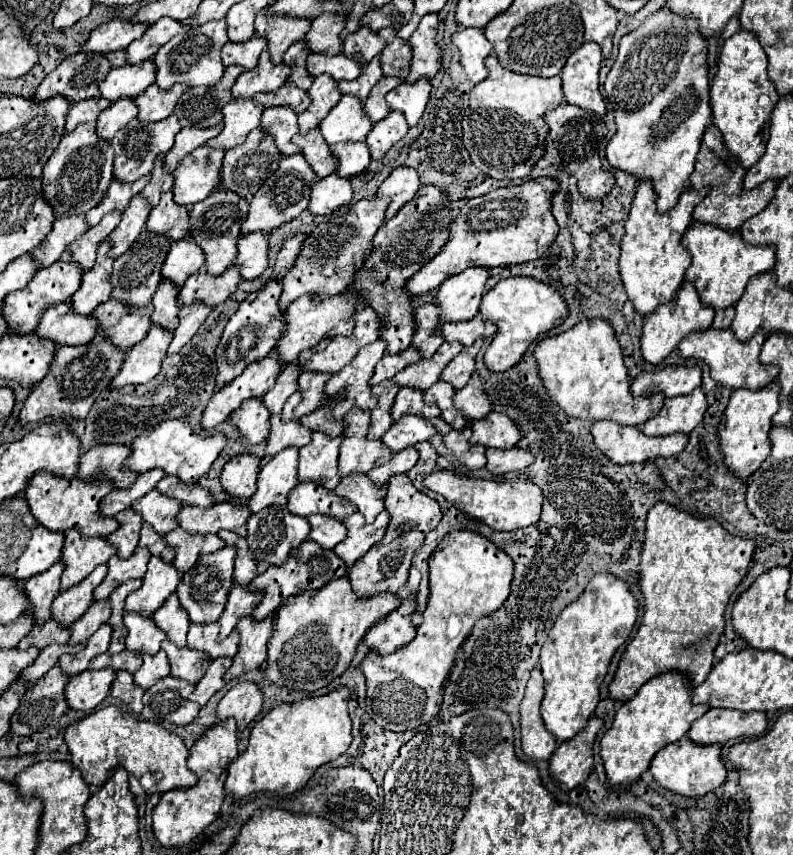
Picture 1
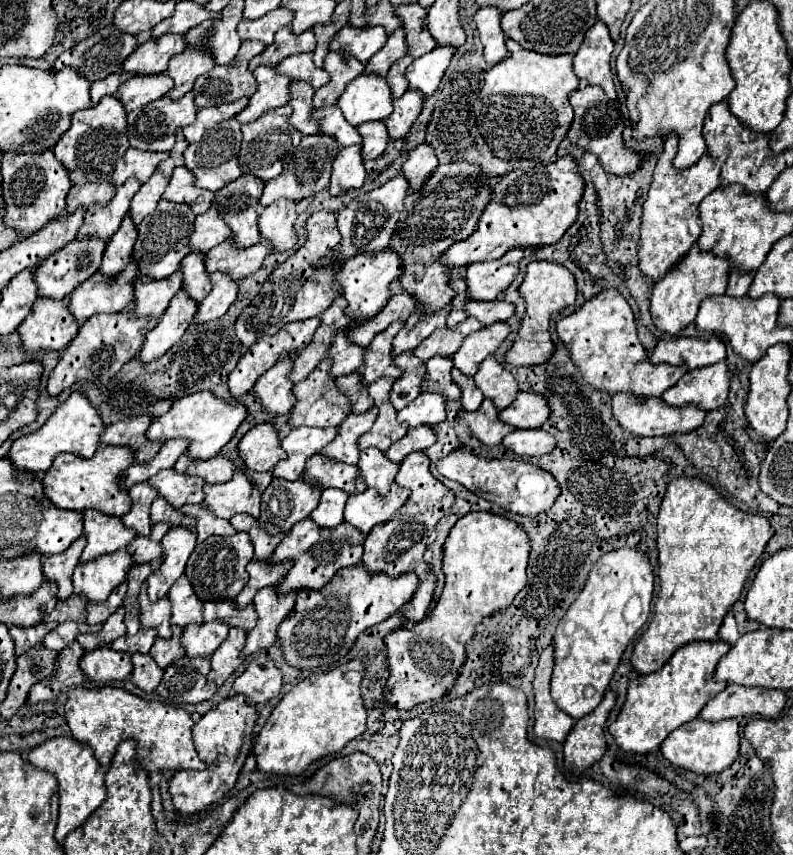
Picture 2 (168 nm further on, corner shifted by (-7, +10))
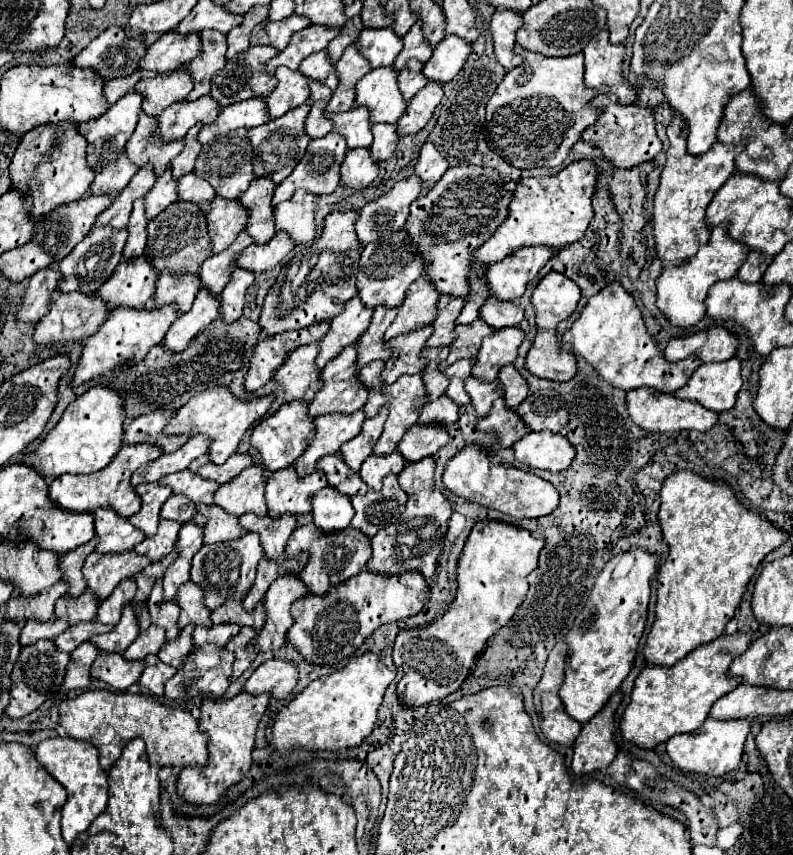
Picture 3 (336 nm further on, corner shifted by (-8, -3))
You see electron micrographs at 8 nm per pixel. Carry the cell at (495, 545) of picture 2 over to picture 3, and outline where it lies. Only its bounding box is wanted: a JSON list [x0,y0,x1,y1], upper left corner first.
[392,520,544,708]

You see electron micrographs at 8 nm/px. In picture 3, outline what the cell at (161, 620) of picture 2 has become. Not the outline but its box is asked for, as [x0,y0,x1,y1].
[148,580,180,640]

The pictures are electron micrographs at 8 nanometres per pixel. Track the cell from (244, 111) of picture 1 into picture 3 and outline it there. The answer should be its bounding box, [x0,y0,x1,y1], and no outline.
[266,66,308,120]

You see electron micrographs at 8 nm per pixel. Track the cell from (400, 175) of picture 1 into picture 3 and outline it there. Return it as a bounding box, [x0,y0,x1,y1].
[414,142,448,194]

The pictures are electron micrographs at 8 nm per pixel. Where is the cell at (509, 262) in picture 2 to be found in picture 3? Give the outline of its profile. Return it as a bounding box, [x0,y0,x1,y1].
[484,246,552,302]

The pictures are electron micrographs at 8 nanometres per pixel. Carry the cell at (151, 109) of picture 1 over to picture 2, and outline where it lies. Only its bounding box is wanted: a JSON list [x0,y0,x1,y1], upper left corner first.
[165,47,215,99]

